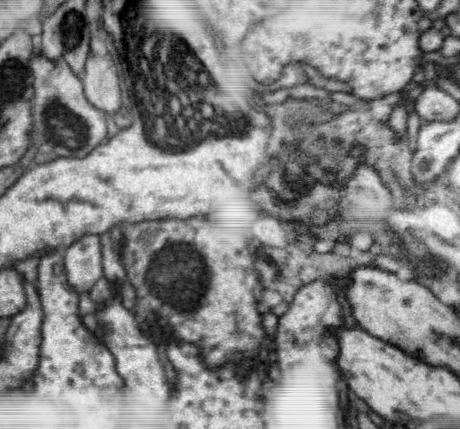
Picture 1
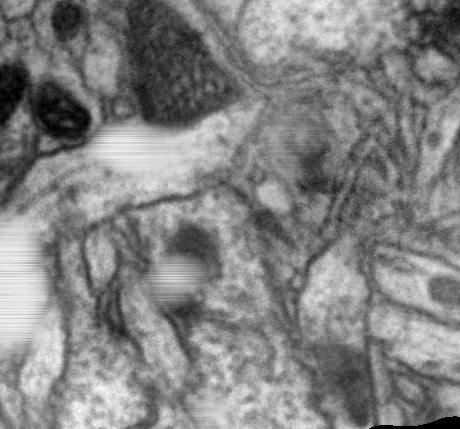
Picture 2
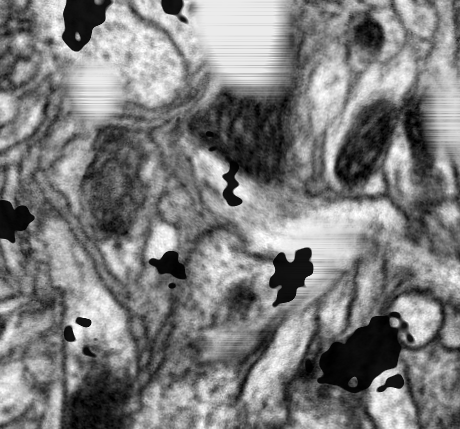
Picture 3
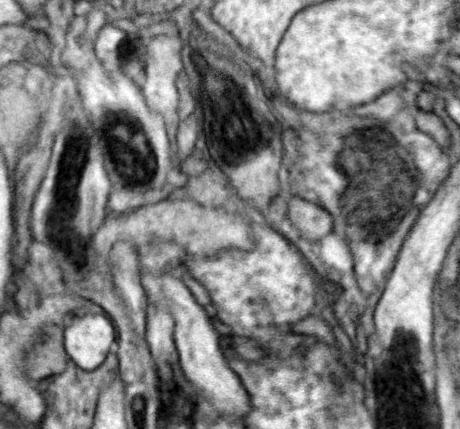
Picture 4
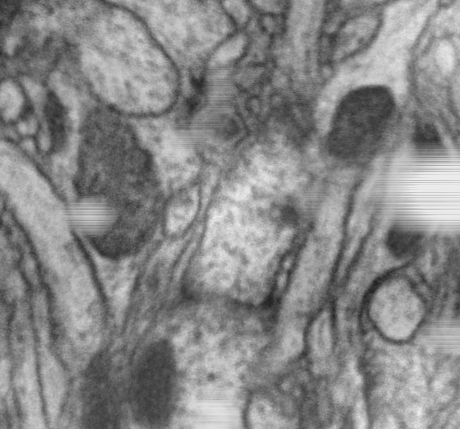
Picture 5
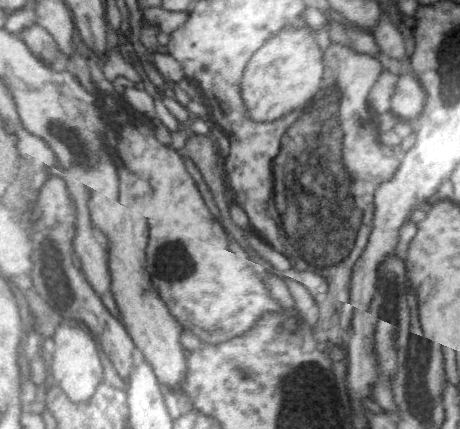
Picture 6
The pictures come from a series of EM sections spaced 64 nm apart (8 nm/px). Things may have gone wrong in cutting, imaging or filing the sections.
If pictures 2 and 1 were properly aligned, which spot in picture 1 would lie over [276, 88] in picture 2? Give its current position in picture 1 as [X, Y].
[272, 116]

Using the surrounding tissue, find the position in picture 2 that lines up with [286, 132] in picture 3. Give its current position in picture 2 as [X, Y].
[139, 80]

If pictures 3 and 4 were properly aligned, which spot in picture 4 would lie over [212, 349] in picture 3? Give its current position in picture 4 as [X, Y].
[289, 356]

